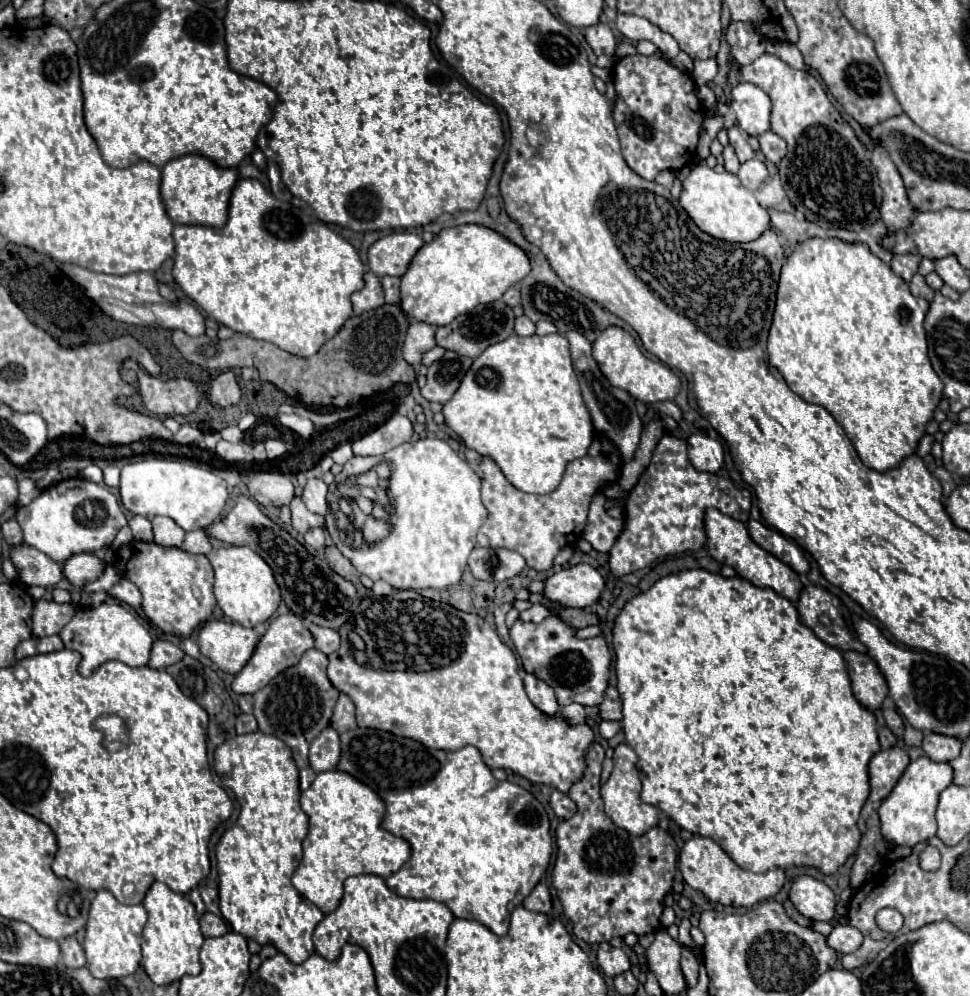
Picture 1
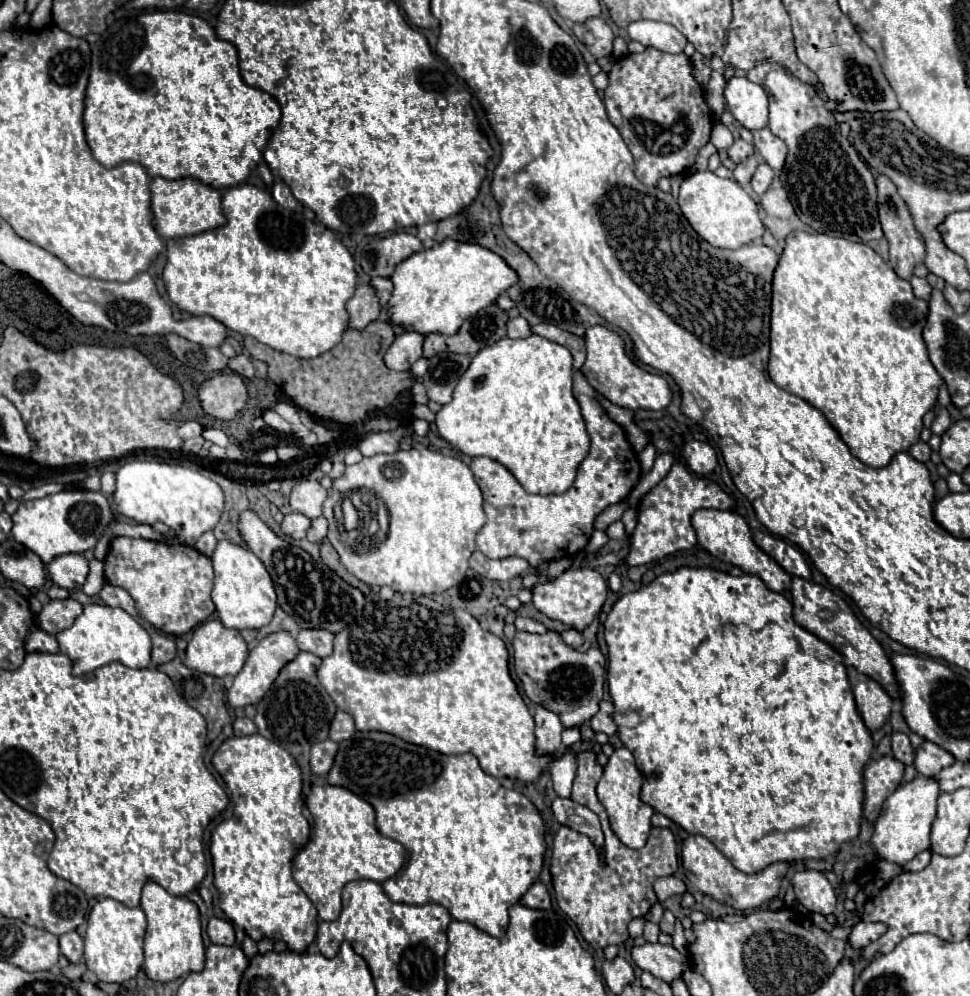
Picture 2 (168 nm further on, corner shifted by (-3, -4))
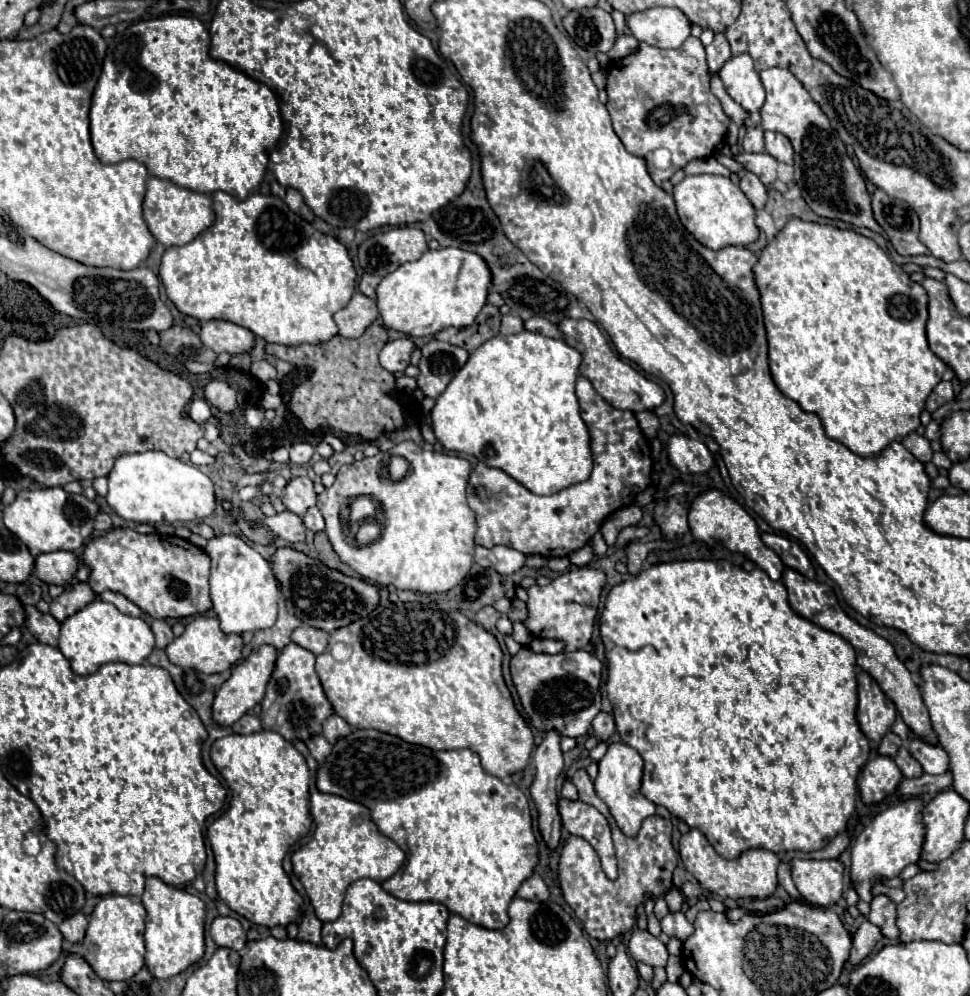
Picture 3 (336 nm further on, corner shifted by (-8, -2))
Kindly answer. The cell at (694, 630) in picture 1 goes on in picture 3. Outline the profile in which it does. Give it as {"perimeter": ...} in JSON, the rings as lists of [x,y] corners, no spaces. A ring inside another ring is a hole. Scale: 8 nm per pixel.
{"perimeter":[[[684,560],[654,564],[634,578],[616,584],[608,592],[604,612],[600,614],[600,636],[608,660],[606,694],[612,704],[616,730],[622,742],[638,750],[644,760],[640,792],[648,800],[668,808],[670,814],[682,818],[690,828],[700,830],[724,858],[736,858],[750,848],[766,848],[772,852],[814,852],[824,848],[846,828],[846,822],[856,810],[856,776],[868,762],[870,752],[870,742],[856,722],[856,650],[842,636],[828,632],[796,614],[786,600],[786,588],[782,582],[770,580],[770,576],[760,568],[746,572],[730,560]]]}

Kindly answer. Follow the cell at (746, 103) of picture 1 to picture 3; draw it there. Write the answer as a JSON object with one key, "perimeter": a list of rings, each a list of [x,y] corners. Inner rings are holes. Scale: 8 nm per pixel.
{"perimeter":[[[746,52],[732,56],[720,68],[718,76],[724,82],[724,88],[734,102],[738,102],[750,114],[760,112],[766,94],[764,94],[764,86],[760,82],[760,76],[754,70],[754,62]]]}

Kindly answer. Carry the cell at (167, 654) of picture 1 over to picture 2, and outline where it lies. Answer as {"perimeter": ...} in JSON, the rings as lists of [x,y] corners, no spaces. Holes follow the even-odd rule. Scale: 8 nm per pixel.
{"perimeter":[[[151,630],[151,640],[153,640],[153,650],[151,650],[151,664],[153,666],[167,664],[177,656],[175,640],[171,636],[165,636],[157,630]]]}

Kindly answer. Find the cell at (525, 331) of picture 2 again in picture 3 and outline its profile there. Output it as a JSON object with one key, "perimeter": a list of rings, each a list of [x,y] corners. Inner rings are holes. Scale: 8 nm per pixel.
{"perimeter":[[[516,314],[502,316],[502,326],[500,326],[502,334],[518,334],[522,330],[524,330],[524,324],[522,324],[520,316],[516,316]]]}

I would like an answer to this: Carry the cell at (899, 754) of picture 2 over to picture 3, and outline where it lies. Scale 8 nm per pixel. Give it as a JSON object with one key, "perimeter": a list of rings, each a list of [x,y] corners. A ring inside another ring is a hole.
{"perimeter":[[[902,746],[902,748],[898,750],[894,762],[896,762],[898,768],[902,770],[904,778],[916,778],[916,776],[922,776],[922,774],[924,774],[924,772],[922,772],[922,766],[910,756],[910,752],[908,752],[906,746]]]}

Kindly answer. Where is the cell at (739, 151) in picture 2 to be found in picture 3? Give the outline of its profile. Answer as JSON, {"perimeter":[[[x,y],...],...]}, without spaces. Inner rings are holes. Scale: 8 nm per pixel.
{"perimeter":[[[750,126],[742,146],[746,152],[764,152],[764,130],[758,126]]]}

